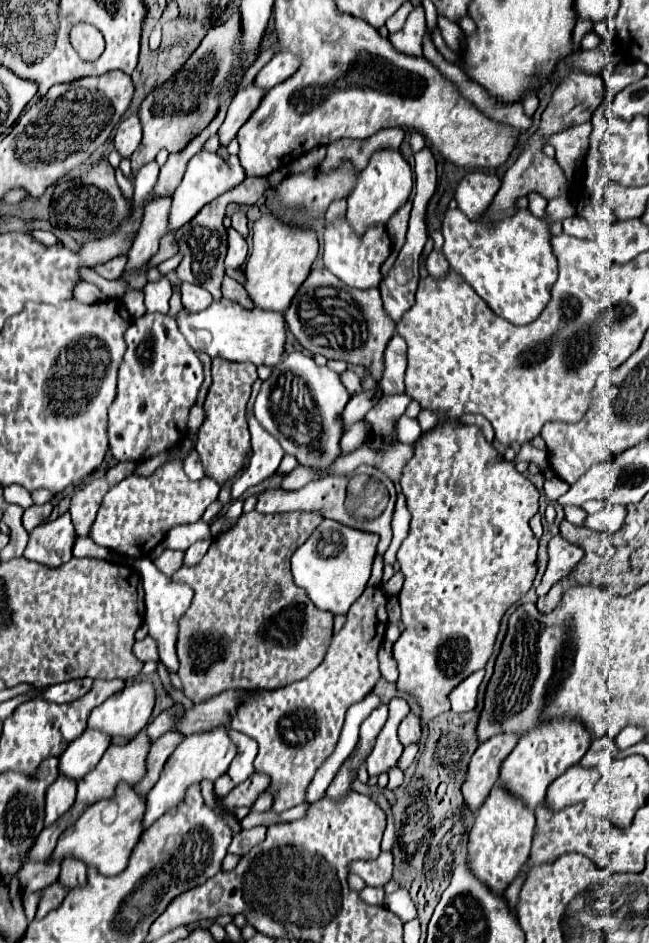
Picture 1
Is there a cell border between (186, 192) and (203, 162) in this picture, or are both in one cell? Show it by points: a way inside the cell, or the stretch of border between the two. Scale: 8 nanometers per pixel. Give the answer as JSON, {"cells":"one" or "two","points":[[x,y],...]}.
{"cells":"one","points":[[191,177]]}

